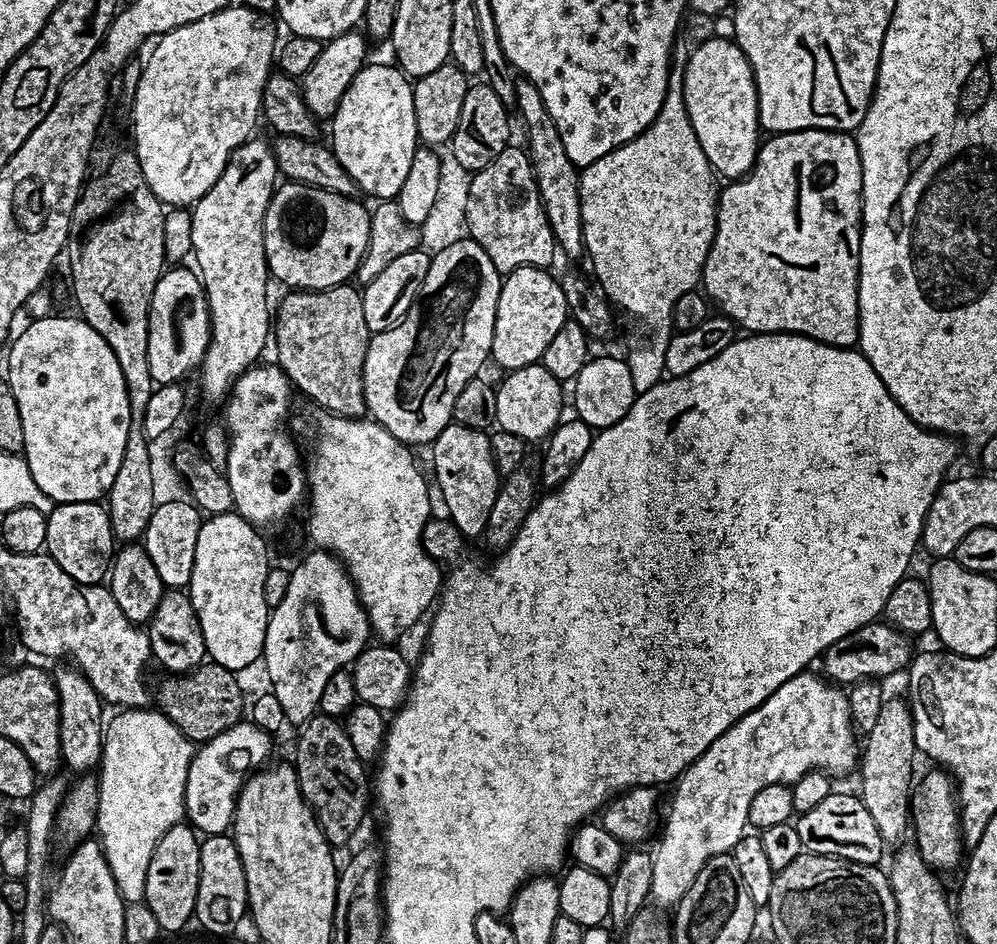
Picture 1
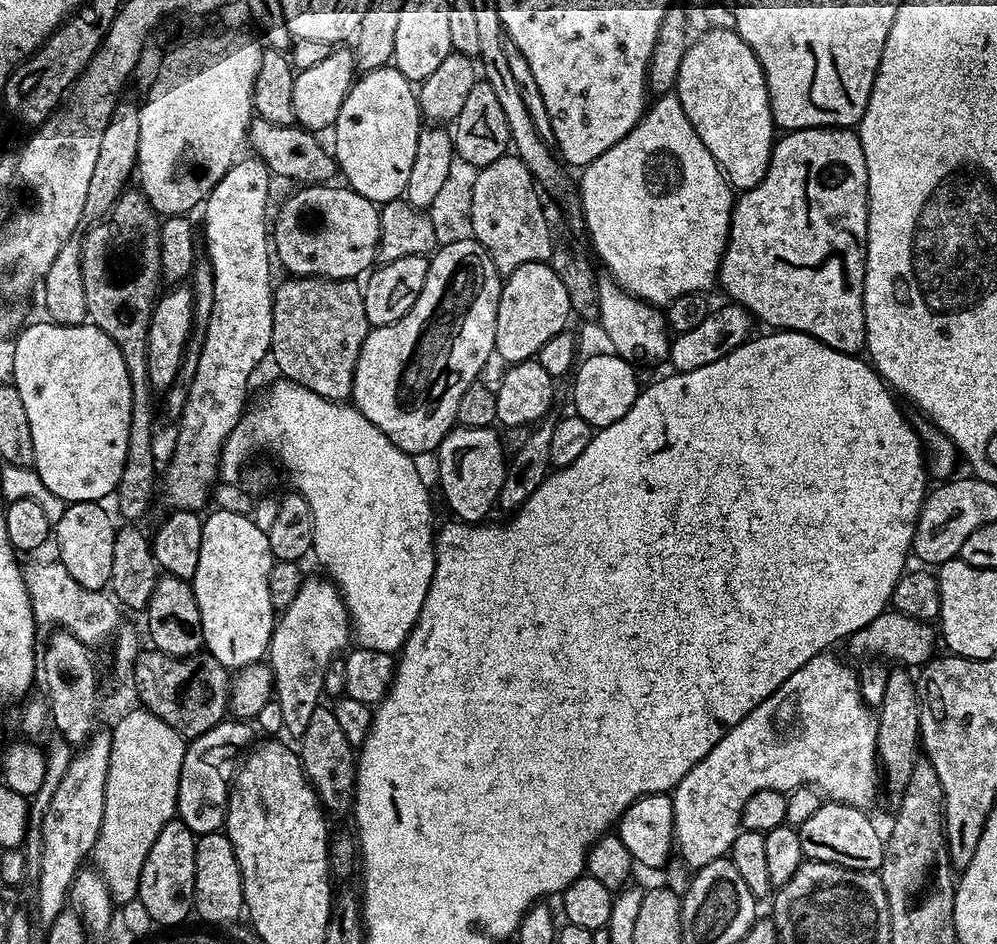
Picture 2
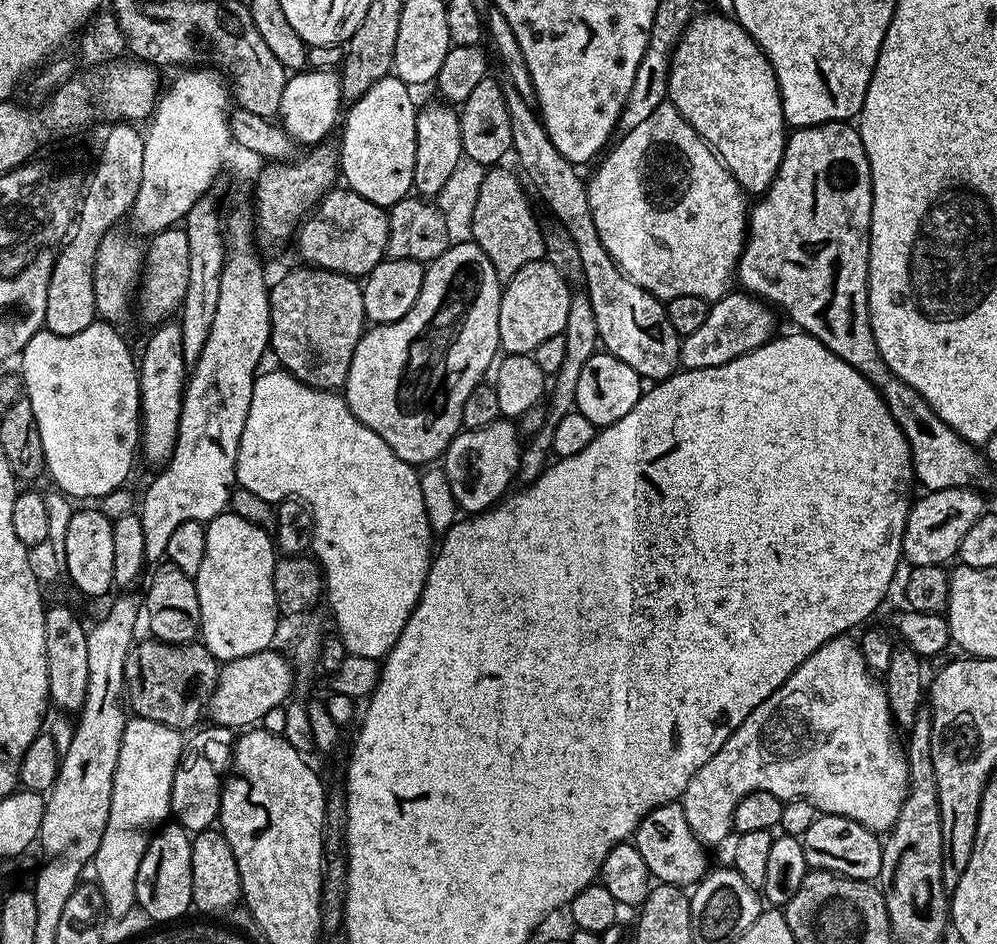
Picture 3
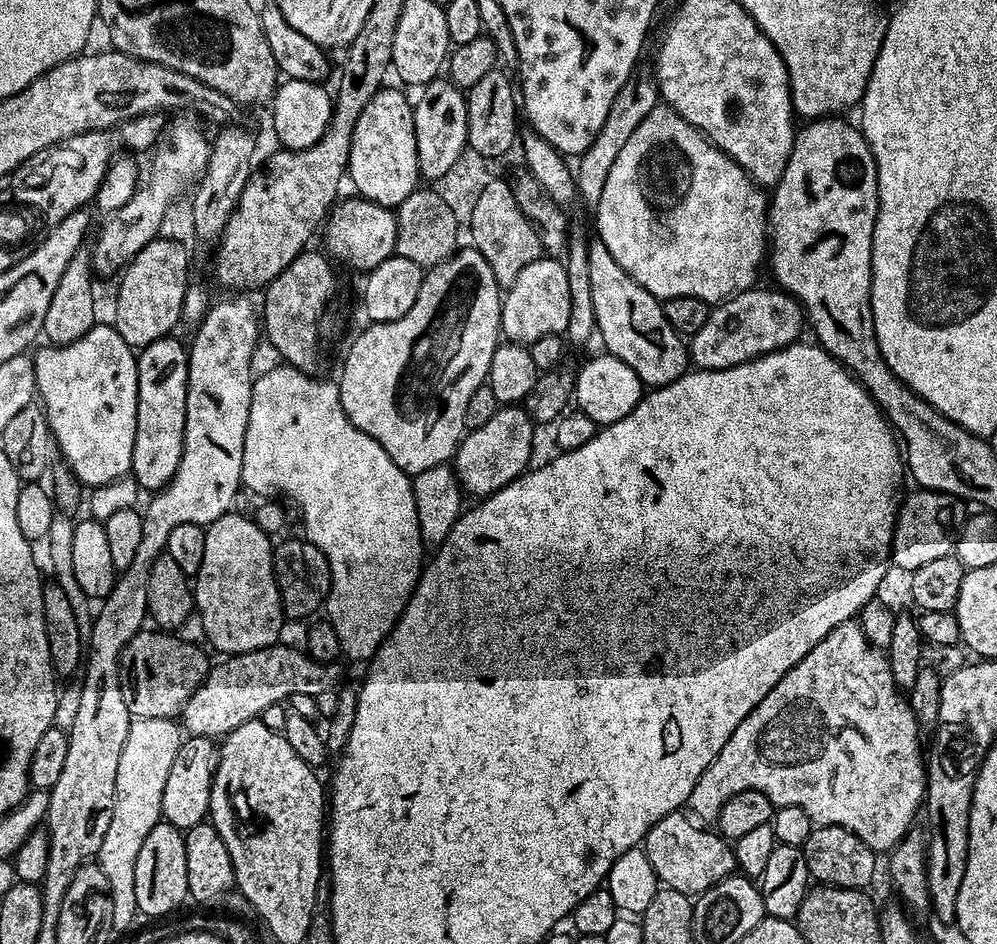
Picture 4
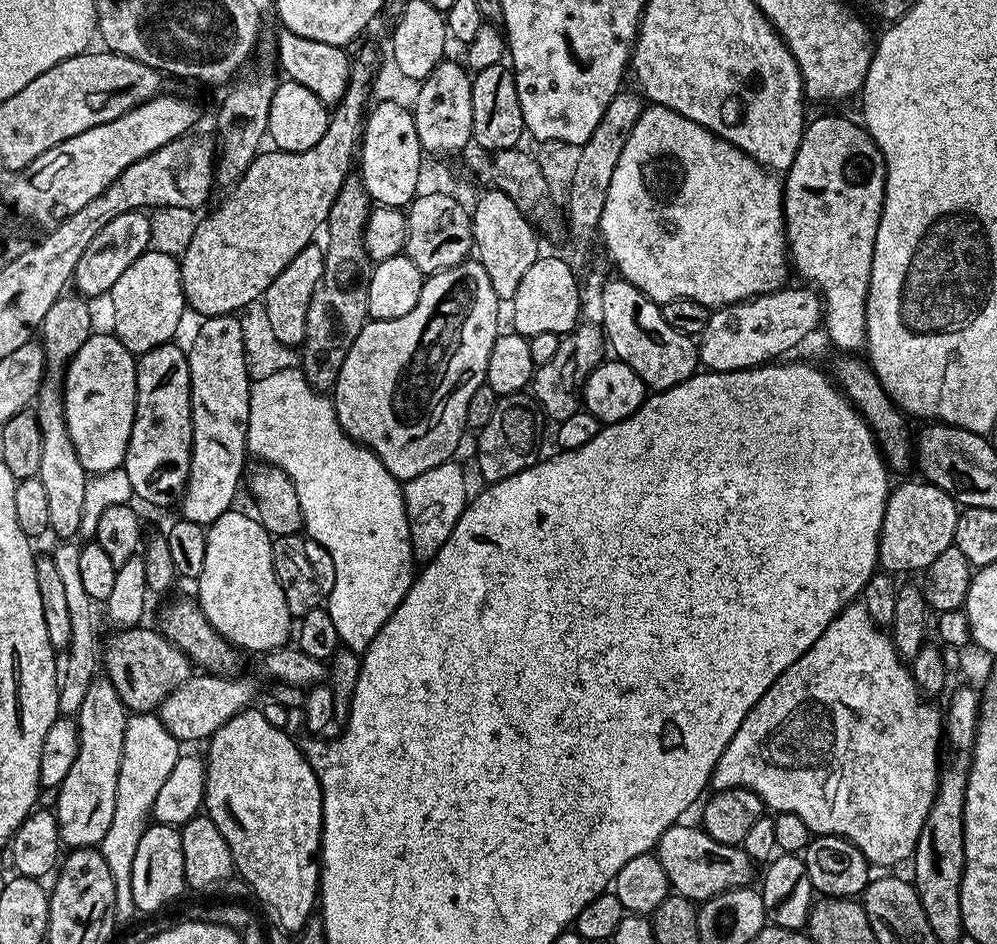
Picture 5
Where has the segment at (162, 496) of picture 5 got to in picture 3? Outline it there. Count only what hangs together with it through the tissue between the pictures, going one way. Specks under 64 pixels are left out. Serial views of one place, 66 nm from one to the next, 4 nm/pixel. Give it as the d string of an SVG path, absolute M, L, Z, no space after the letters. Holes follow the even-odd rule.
M165 322L151 329L152 337L144 348L144 353L138 356L138 371L140 374L140 448L142 456L155 466L163 465L172 456L172 451L178 438L178 422L182 414L184 389L186 387L186 369L183 364L182 334L179 323Z

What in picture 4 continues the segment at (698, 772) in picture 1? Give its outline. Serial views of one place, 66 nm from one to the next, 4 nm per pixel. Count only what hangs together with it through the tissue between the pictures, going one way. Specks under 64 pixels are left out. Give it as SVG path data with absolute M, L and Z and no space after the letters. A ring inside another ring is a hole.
M847 620L842 626L834 626L834 630L830 630L830 634L826 634L826 638L822 638L822 642L818 642L818 646L814 646L814 650L810 650L810 654L806 654L806 658L802 658L802 662L798 662L798 666L790 669L778 682L778 686L774 686L774 690L770 690L770 694L766 694L766 698L762 698L762 702L758 702L758 706L754 706L754 710L750 710L750 714L746 714L746 718L740 723L738 730L734 730L734 734L730 734L730 742L726 742L726 746L722 746L718 758L714 758L714 762L710 762L710 766L706 766L702 778L698 778L698 786L694 786L692 791L690 808L693 808L701 816L701 818L699 817L701 821L715 821L720 815L722 806L726 806L726 802L734 794L738 794L742 790L758 790L762 794L766 794L766 798L770 798L773 806L782 808L798 806L802 810L806 810L806 814L810 814L813 825L842 826L846 830L858 834L858 838L862 838L862 842L866 842L866 846L870 846L873 852L888 854L908 833L908 829L917 823L916 811L919 808L921 811L926 800L928 786L926 752L925 749L920 749L920 739L922 739L922 733L914 716L914 710L908 704L907 695L894 682L894 674L890 670L887 655L881 649L870 646L866 634L862 634L856 620Z

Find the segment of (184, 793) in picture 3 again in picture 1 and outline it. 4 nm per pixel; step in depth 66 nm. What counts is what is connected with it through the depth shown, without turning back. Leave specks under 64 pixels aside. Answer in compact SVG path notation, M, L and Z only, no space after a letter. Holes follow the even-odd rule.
M241 722L222 730L218 738L203 741L193 751L190 770L186 774L184 814L187 823L204 836L222 836L232 827L236 799L246 777L265 767L272 752L273 737L251 722Z

